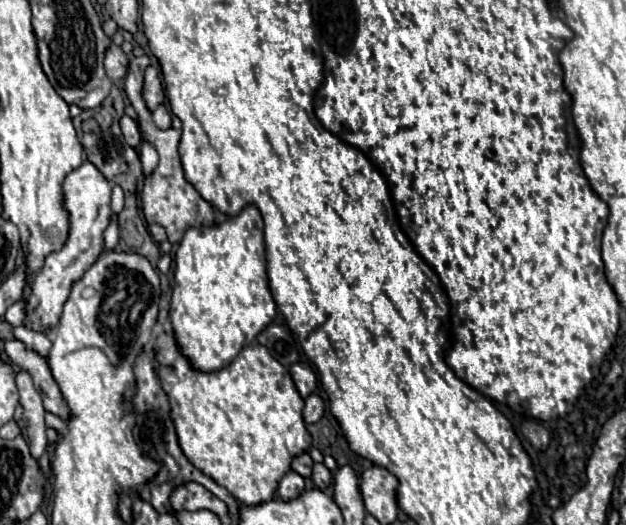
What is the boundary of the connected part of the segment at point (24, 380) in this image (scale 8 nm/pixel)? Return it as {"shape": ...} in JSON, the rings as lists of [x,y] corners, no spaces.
{"shape":[[[19,371],[17,377],[17,389],[19,389],[19,403],[23,405],[23,421],[27,425],[27,435],[29,435],[29,447],[35,459],[39,459],[47,447],[47,437],[45,437],[45,409],[41,403],[41,395],[35,389],[35,383],[31,381],[31,375],[27,371]]]}

